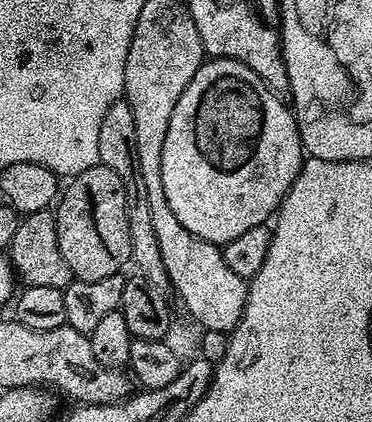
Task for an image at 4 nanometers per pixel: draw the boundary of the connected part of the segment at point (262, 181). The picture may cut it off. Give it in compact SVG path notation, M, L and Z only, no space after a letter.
M210 58L192 74L192 82L184 86L184 94L180 94L176 110L172 110L172 122L168 122L162 151L164 198L184 230L225 246L232 238L252 230L252 226L266 224L277 213L300 174L303 159L298 123L287 101L238 60Z

